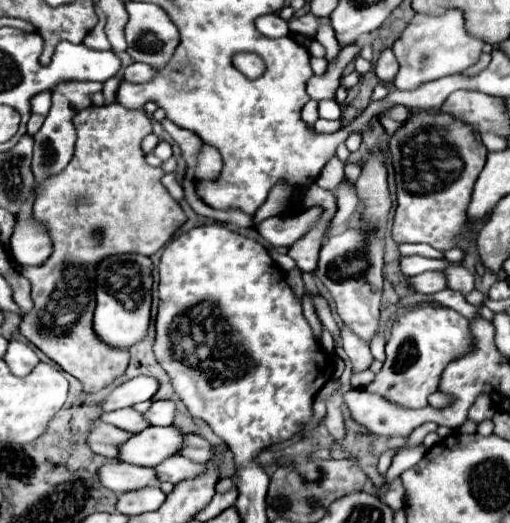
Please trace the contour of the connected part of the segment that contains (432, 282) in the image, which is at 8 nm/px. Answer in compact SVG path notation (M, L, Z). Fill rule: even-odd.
M423 272L407 278L407 282L413 292L423 292L423 294L433 294L447 288L447 280L443 272Z

